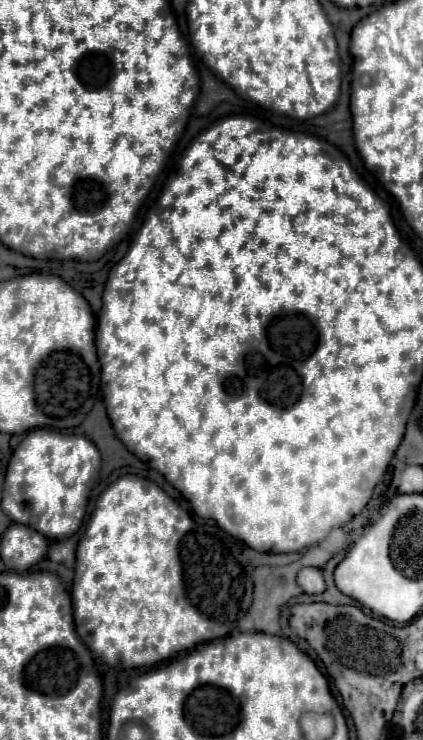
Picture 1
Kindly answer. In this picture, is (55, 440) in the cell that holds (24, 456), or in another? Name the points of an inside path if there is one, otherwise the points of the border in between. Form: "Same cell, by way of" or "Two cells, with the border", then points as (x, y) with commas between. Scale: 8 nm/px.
Same cell, by way of (40, 447)

